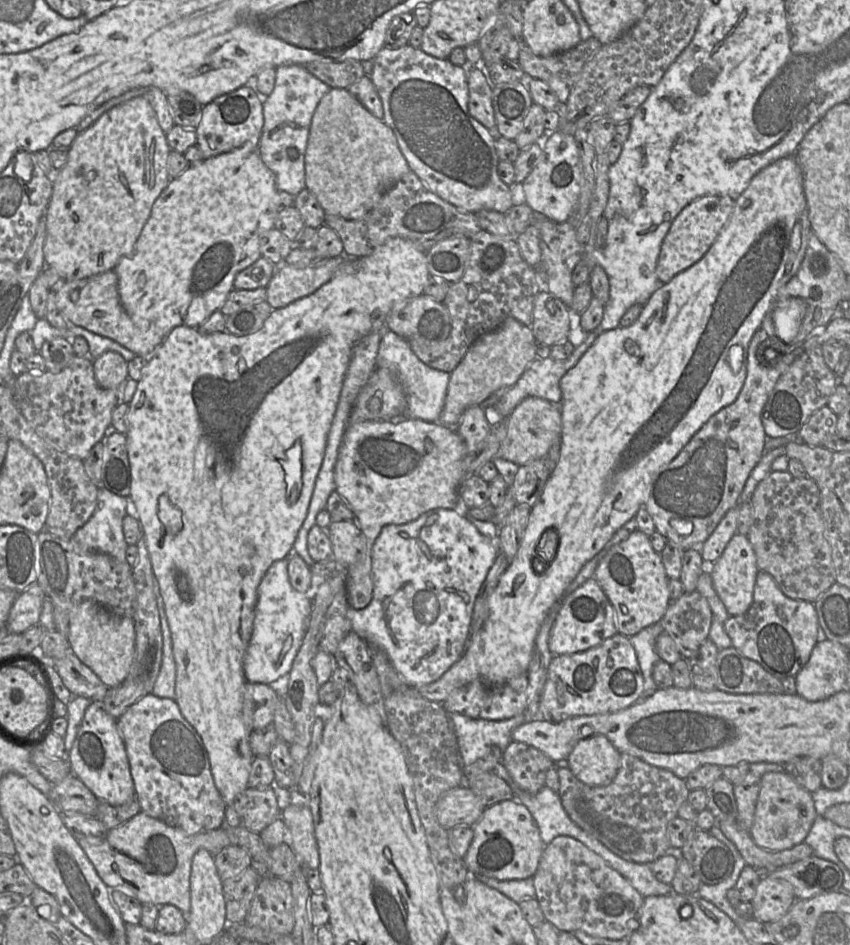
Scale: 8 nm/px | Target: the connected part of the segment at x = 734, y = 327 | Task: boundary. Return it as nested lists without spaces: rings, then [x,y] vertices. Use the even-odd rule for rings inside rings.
[[[794,156],[781,158],[777,161],[771,163],[770,165],[765,167],[764,169],[762,169],[760,172],[758,172],[752,178],[752,180],[751,180],[749,186],[747,187],[747,189],[741,194],[740,197],[735,199],[734,211],[733,211],[731,217],[730,217],[729,221],[727,222],[726,226],[724,227],[724,229],[722,230],[722,232],[720,233],[720,235],[718,236],[716,241],[713,243],[711,248],[708,250],[708,252],[698,262],[696,262],[695,264],[693,264],[688,269],[686,269],[686,270],[680,272],[679,274],[677,274],[676,276],[674,276],[669,282],[667,282],[665,284],[660,284],[660,286],[655,290],[655,292],[651,295],[651,297],[648,299],[648,301],[643,305],[643,308],[641,310],[641,313],[640,313],[638,319],[632,325],[630,325],[628,327],[618,326],[617,328],[607,330],[607,331],[598,331],[598,336],[597,336],[596,340],[594,341],[594,343],[583,354],[583,356],[579,359],[579,361],[576,363],[576,365],[574,365],[572,368],[570,368],[560,380],[560,389],[561,389],[561,392],[562,392],[562,400],[561,400],[562,432],[561,432],[561,437],[560,437],[561,438],[561,447],[560,447],[559,460],[558,460],[554,470],[551,472],[551,474],[550,474],[550,476],[549,476],[549,478],[548,478],[548,480],[545,484],[545,487],[543,489],[543,492],[541,494],[541,497],[540,497],[539,501],[532,507],[532,509],[530,511],[530,515],[529,515],[529,518],[528,518],[528,523],[527,523],[527,526],[526,526],[526,529],[525,529],[525,532],[524,532],[524,536],[523,536],[522,542],[519,546],[519,549],[518,549],[515,557],[510,561],[509,566],[507,567],[506,571],[501,576],[497,587],[495,588],[495,590],[493,591],[493,593],[491,594],[491,596],[489,598],[489,601],[488,601],[488,616],[487,616],[483,626],[481,627],[481,629],[469,638],[466,649],[465,649],[463,655],[460,657],[460,659],[446,673],[444,673],[444,675],[440,679],[438,679],[437,681],[435,681],[433,683],[430,683],[430,684],[427,684],[427,685],[422,685],[417,689],[418,692],[424,698],[426,698],[430,701],[438,702],[438,703],[442,704],[453,690],[455,690],[457,688],[460,688],[460,687],[468,684],[469,682],[471,682],[475,679],[482,679],[484,682],[486,682],[487,684],[490,684],[490,685],[500,685],[500,684],[506,683],[507,681],[509,681],[510,679],[512,679],[512,678],[514,678],[518,675],[527,674],[529,665],[530,665],[531,660],[532,660],[533,655],[534,655],[536,638],[537,638],[537,635],[539,633],[540,627],[544,623],[546,617],[551,612],[551,610],[554,607],[556,607],[561,602],[561,600],[565,597],[565,591],[566,591],[567,587],[571,584],[571,582],[577,576],[577,574],[582,569],[582,567],[588,561],[593,559],[606,546],[606,544],[609,542],[609,540],[613,537],[613,535],[616,533],[616,531],[618,529],[620,529],[630,519],[635,518],[637,512],[642,507],[644,507],[645,502],[646,502],[646,500],[649,496],[653,480],[654,480],[655,476],[657,475],[657,473],[663,467],[667,466],[678,455],[678,453],[681,451],[681,449],[689,442],[689,440],[692,438],[692,436],[709,420],[709,418],[711,416],[713,416],[715,413],[717,413],[722,408],[724,408],[724,407],[728,406],[729,404],[731,404],[732,402],[734,402],[735,399],[737,398],[738,394],[740,393],[740,390],[742,389],[745,378],[746,378],[746,366],[747,366],[747,355],[748,355],[749,343],[750,343],[752,337],[754,336],[755,332],[761,326],[761,323],[762,323],[765,315],[769,312],[769,310],[771,310],[774,307],[774,305],[776,303],[776,300],[777,300],[777,295],[778,295],[780,289],[798,271],[798,269],[799,269],[799,267],[802,263],[802,260],[804,258],[804,254],[805,254],[805,251],[806,251],[808,239],[809,239],[811,234],[812,234],[812,230],[811,230],[811,224],[810,224],[809,216],[808,216],[808,208],[807,208],[807,202],[806,202],[805,193],[804,193],[802,173],[801,173],[800,167],[797,164]],[[549,529],[555,530],[555,532],[558,536],[558,543],[557,543],[556,553],[554,554],[552,560],[549,563],[545,563],[545,561],[538,556],[537,547],[540,548],[540,546],[541,546],[540,545],[540,540],[541,540],[540,538]]]

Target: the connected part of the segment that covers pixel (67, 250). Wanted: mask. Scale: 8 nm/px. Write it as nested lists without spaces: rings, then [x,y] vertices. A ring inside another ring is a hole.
[[[139,96],[114,106],[103,113],[90,127],[79,132],[72,145],[68,149],[68,160],[58,171],[52,174],[53,191],[45,212],[46,239],[43,247],[45,267],[54,268],[62,278],[62,281],[72,281],[87,278],[109,270],[113,270],[120,259],[131,253],[133,247],[147,222],[152,206],[160,193],[168,186],[171,179],[167,161],[171,149],[166,139],[166,133],[158,123],[156,113],[144,96]]]

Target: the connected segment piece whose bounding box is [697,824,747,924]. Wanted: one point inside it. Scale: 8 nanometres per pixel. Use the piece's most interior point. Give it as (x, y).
(715, 893)

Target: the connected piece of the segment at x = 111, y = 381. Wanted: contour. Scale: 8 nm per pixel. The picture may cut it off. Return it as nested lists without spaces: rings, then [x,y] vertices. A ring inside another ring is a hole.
[[[106,351],[93,360],[97,384],[104,389],[120,389],[128,379],[128,362],[115,351]]]

